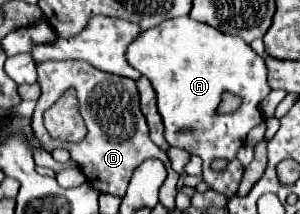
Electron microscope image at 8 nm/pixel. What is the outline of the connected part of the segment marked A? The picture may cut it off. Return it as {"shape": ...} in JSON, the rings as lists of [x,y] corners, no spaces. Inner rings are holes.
{"shape":[[[180,17],[168,19],[160,23],[160,27],[142,31],[140,39],[128,45],[126,59],[134,69],[140,69],[142,75],[150,79],[158,95],[158,111],[166,125],[166,141],[172,147],[180,147],[190,155],[202,157],[202,181],[212,191],[234,197],[244,173],[242,163],[236,159],[236,151],[244,145],[248,131],[264,119],[260,103],[272,91],[266,81],[268,69],[264,57],[256,55],[240,37],[224,35],[210,25]],[[226,91],[238,95],[242,99],[242,107],[230,115],[216,115],[222,93]],[[216,157],[230,159],[224,173],[214,173],[210,169],[210,163]]]}

